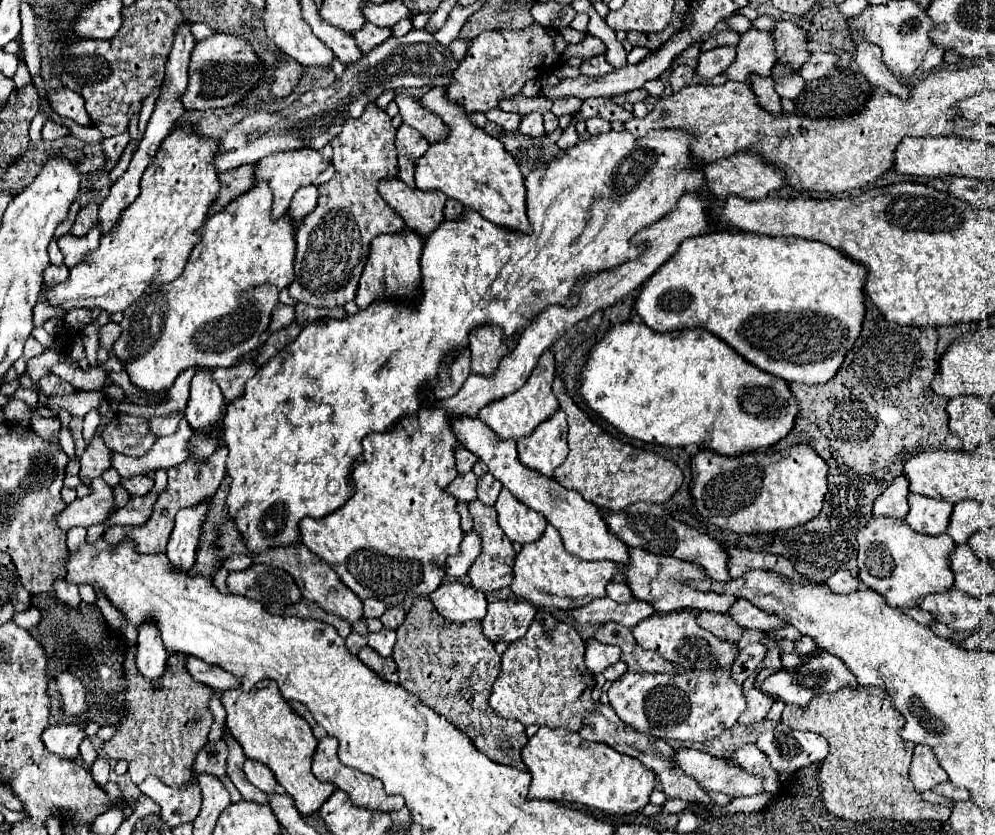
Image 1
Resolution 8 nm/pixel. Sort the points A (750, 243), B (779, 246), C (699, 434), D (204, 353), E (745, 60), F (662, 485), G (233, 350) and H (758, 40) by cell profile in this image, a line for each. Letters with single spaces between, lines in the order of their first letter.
A B
C
D G
E H
F

